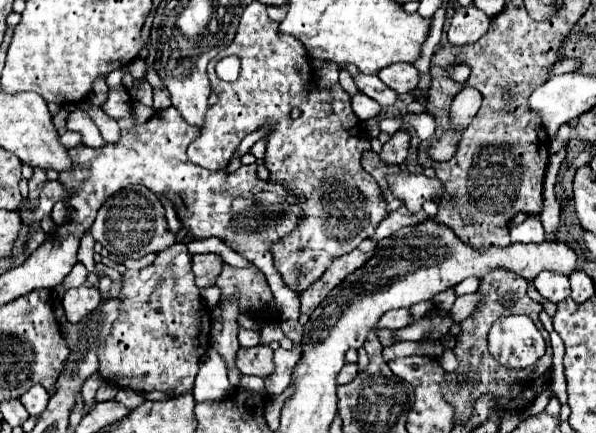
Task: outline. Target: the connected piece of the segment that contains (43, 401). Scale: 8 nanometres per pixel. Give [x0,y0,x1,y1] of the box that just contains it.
[21,383,49,415]

